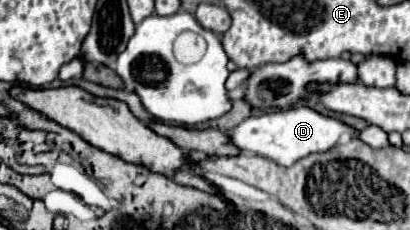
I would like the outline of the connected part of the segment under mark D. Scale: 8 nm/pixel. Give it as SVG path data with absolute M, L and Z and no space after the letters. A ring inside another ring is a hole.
M297 106L289 110L277 110L277 112L265 112L261 116L251 116L237 128L231 128L227 134L231 136L233 144L239 146L243 152L253 152L257 156L265 156L269 160L275 160L281 166L291 166L297 160L301 160L307 154L327 152L331 150L343 134L351 134L353 138L359 138L361 130L335 120L327 118L309 106Z

